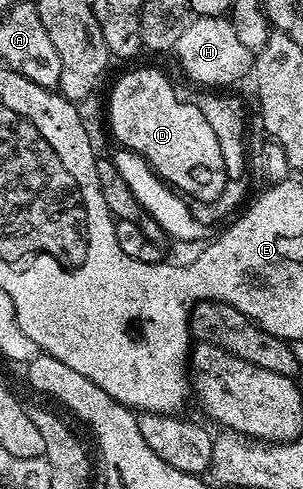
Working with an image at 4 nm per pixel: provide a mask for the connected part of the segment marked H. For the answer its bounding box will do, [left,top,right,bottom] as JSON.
[176,16,255,88]

